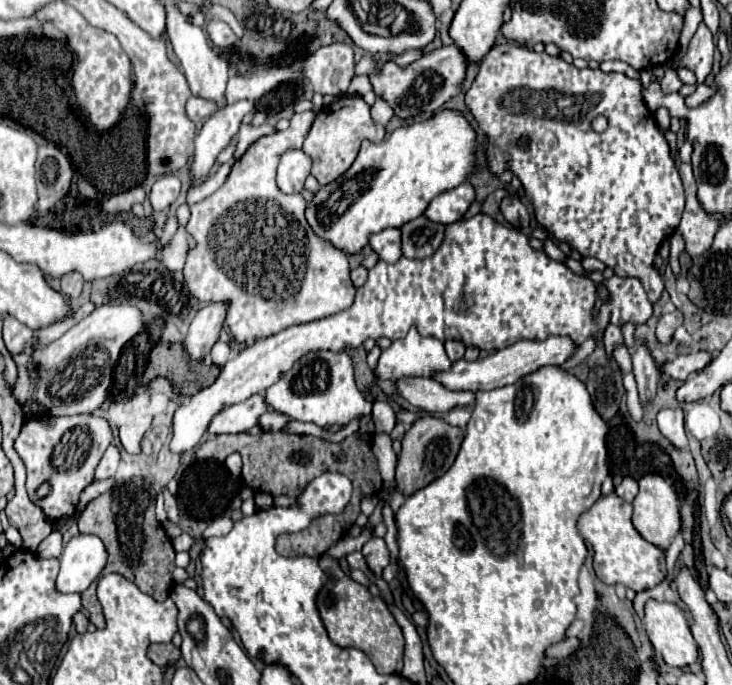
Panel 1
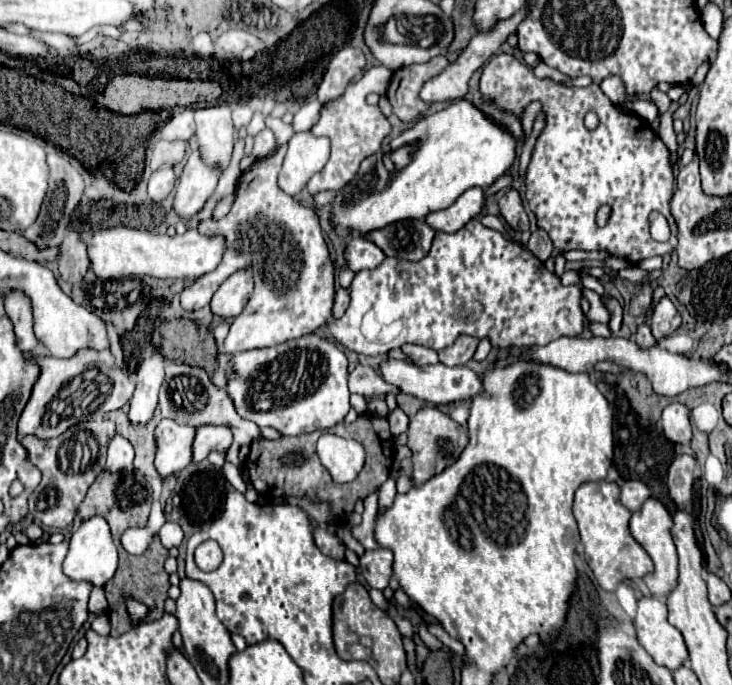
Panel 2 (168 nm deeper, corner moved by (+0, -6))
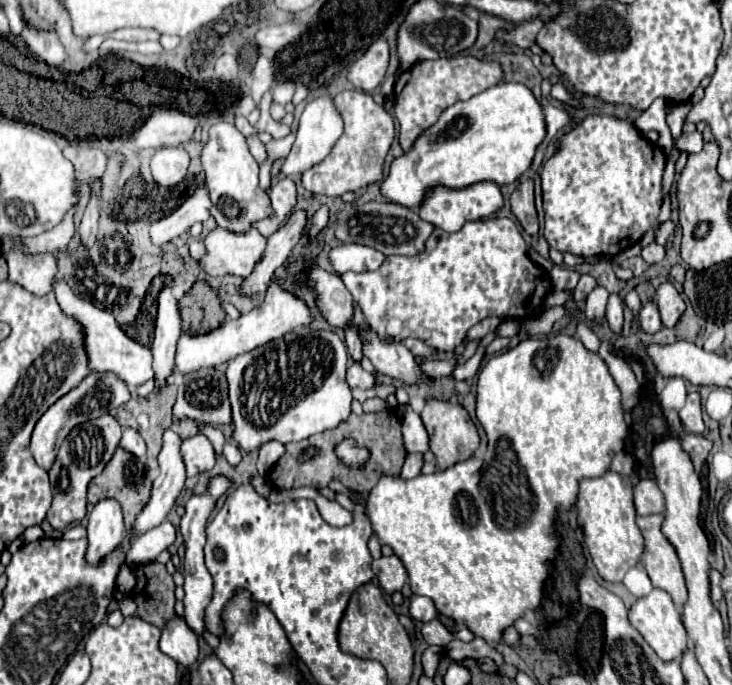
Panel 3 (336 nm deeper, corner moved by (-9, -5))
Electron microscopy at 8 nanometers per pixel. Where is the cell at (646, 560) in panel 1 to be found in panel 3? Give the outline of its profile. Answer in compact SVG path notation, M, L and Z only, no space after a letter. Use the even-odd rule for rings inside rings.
M608 470L598 478L580 480L576 498L577 521L592 562L606 582L622 582L624 574L640 562L644 552L644 538L636 526L636 510L632 502L632 482L628 476Z

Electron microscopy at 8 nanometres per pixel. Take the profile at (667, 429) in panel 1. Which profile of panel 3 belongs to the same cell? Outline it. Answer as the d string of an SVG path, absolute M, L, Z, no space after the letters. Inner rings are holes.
M690 392L684 408L680 410L682 426L688 434L702 434L704 432L704 420L702 420L702 406L700 406L700 394Z

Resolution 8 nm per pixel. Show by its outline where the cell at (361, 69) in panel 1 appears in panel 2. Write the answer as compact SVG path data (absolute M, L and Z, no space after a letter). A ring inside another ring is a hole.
M383 65L369 67L369 69L363 71L363 75L359 79L355 79L347 87L347 91L339 99L323 105L321 119L315 123L315 127L311 131L315 135L327 135L329 139L335 139L335 145L331 147L331 157L329 157L327 165L323 167L323 171L317 173L317 175L313 175L309 179L309 183L307 183L307 191L311 195L313 193L319 193L319 191L325 191L325 189L339 191L341 187L345 187L355 177L361 161L367 155L377 153L381 149L383 139L391 131L391 125L385 119L385 115L379 111L379 107L371 107L365 97L369 93L373 93L373 91L387 89L389 79L391 79L391 71L387 67L383 67Z

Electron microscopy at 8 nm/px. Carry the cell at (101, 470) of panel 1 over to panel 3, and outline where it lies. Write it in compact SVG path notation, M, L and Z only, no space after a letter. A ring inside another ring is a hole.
M126 428L124 434L122 434L122 440L120 440L120 446L128 452L132 452L134 456L144 456L146 454L146 444L144 444L144 438L140 436L140 432L136 428Z

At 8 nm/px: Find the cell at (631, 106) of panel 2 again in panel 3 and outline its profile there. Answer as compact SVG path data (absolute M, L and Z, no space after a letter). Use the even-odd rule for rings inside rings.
M560 82L552 84L552 90L550 90L550 94L552 94L552 98L556 98L556 100L562 100L562 102L568 102L568 104L570 104L570 106L574 106L574 108L582 108L582 106L580 106L580 102L576 102L572 96L568 96L566 88L564 88Z

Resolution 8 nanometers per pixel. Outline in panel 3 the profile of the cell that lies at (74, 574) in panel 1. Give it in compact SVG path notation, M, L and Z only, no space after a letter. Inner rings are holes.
M104 498L94 504L88 516L88 562L100 562L122 544L124 520L122 508L114 498Z

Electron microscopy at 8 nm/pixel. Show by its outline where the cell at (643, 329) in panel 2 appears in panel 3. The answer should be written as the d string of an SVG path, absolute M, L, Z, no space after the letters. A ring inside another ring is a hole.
M650 298L648 302L642 304L638 318L640 318L640 326L642 326L642 330L648 332L648 334L654 334L654 332L658 332L658 330L662 328L660 314L658 314L658 306L654 304L652 298Z

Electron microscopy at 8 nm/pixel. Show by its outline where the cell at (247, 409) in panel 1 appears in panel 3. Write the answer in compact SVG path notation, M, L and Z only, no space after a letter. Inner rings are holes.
M196 434L192 438L186 438L180 446L180 454L184 458L186 464L186 476L192 478L200 472L212 470L214 468L214 448L210 444L210 440L202 434Z

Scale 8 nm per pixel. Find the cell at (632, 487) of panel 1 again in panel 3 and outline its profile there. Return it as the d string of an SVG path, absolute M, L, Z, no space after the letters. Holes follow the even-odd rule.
M640 480L634 488L634 506L640 516L662 514L664 512L664 496L654 480Z

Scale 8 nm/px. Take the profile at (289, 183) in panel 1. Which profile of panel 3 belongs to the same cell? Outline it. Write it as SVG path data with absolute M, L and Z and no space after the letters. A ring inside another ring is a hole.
M320 96L312 102L308 102L302 116L300 116L300 122L298 122L298 132L296 132L294 146L292 146L290 154L286 156L284 164L280 166L280 174L282 176L302 174L304 170L318 164L320 160L324 160L328 156L328 152L332 150L332 146L336 144L340 134L342 134L342 118L340 118L340 114L334 106L332 96Z

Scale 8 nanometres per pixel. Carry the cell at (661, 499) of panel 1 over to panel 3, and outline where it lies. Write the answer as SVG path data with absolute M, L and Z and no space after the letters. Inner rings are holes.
M662 514L656 516L638 516L636 524L644 536L644 554L642 564L652 580L652 584L664 592L668 592L680 610L687 601L688 592L684 574L680 570L680 560L676 558L676 550L660 532L660 524L664 522Z

